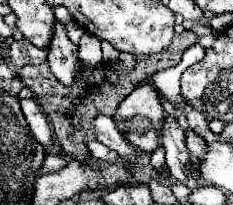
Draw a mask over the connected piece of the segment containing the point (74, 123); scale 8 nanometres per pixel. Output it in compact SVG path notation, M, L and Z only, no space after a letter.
M190 32L176 34L172 46L166 52L138 58L138 66L134 70L130 70L128 74L120 74L110 64L102 64L102 68L92 68L92 70L78 68L78 80L74 80L74 84L70 88L64 88L64 84L58 84L58 80L54 80L47 62L38 66L24 66L20 70L20 77L22 82L38 96L44 114L52 122L54 134L56 134L56 144L64 150L66 156L70 156L74 160L84 160L88 164L90 154L86 150L86 142L96 138L94 128L92 128L92 116L98 116L98 114L114 116L114 108L130 94L132 88L136 88L136 82L148 82L154 72L176 66L182 60L182 52L192 44L192 40L194 40L194 34L190 34Z

